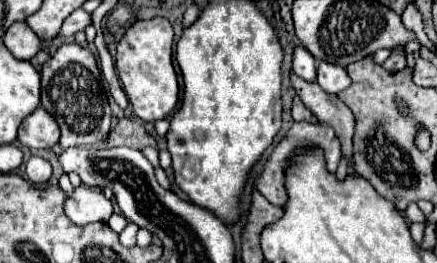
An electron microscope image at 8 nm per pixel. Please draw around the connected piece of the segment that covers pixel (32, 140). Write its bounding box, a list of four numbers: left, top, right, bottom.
[18,108,60,148]

